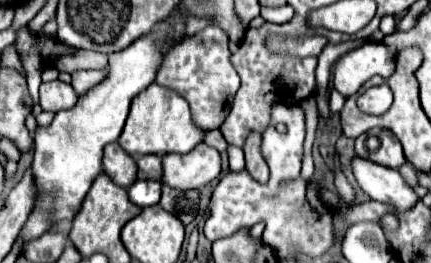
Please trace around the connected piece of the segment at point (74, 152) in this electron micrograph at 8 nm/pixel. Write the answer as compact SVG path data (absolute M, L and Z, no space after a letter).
M167 18L155 24L155 28L151 28L147 36L135 40L131 48L113 52L109 56L107 80L103 84L97 84L97 88L91 88L87 96L81 96L71 110L57 112L51 126L35 130L35 156L31 168L37 182L39 200L21 230L25 242L39 238L55 222L71 220L75 216L93 180L103 168L103 148L119 138L129 114L131 100L151 82L155 82L161 60L171 46L175 44L171 44L171 20Z

